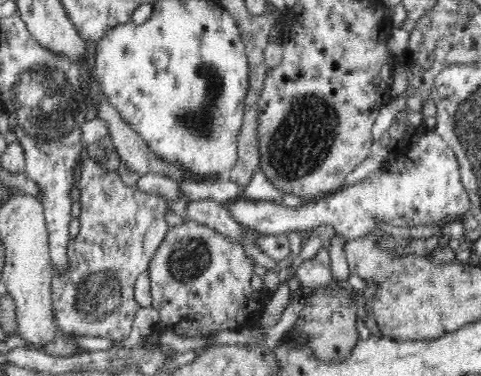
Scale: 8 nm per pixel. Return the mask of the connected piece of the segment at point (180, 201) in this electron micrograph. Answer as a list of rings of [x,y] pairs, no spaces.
[[[148,172],[138,178],[135,186],[142,192],[162,195],[167,199],[169,208],[174,210],[178,216],[183,216],[186,214],[189,202],[182,195],[182,191],[178,187],[179,183],[176,179],[172,179],[168,175]]]

